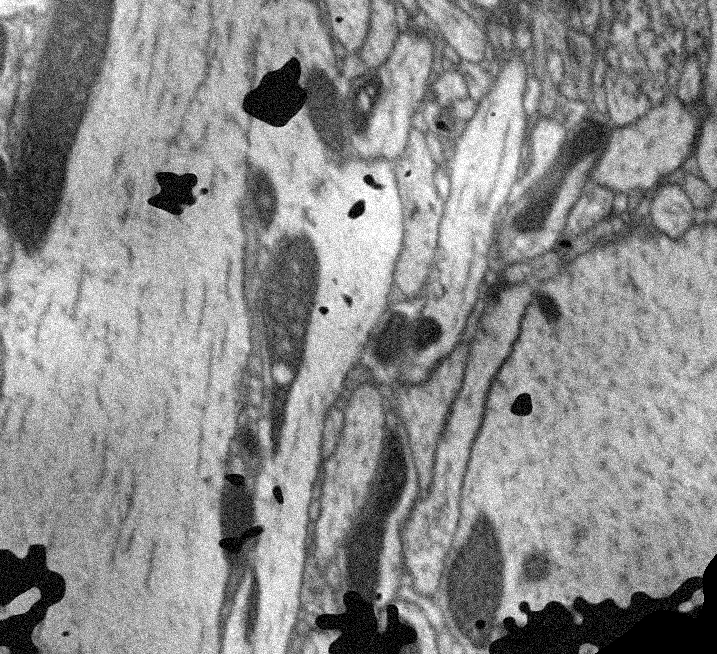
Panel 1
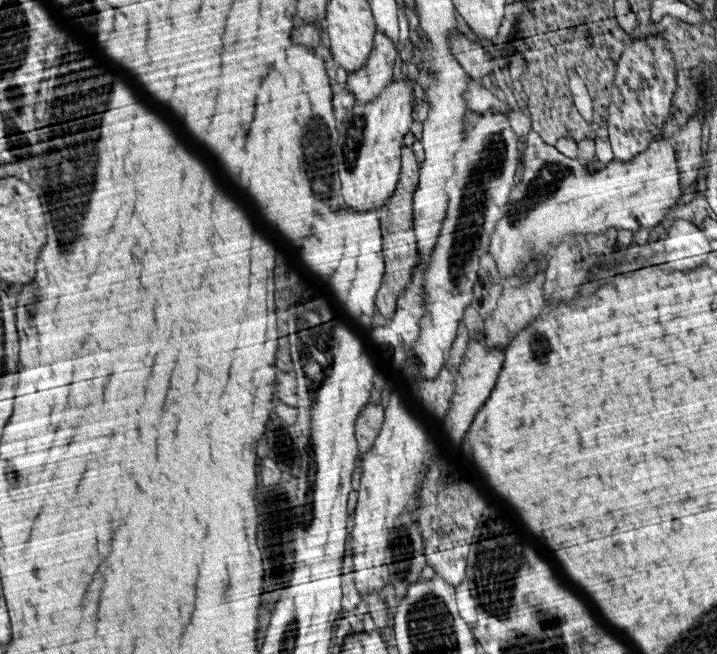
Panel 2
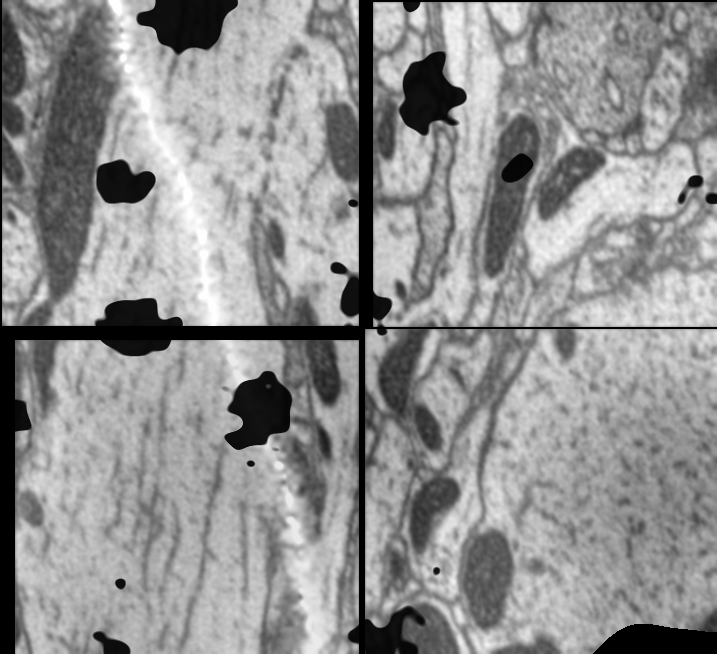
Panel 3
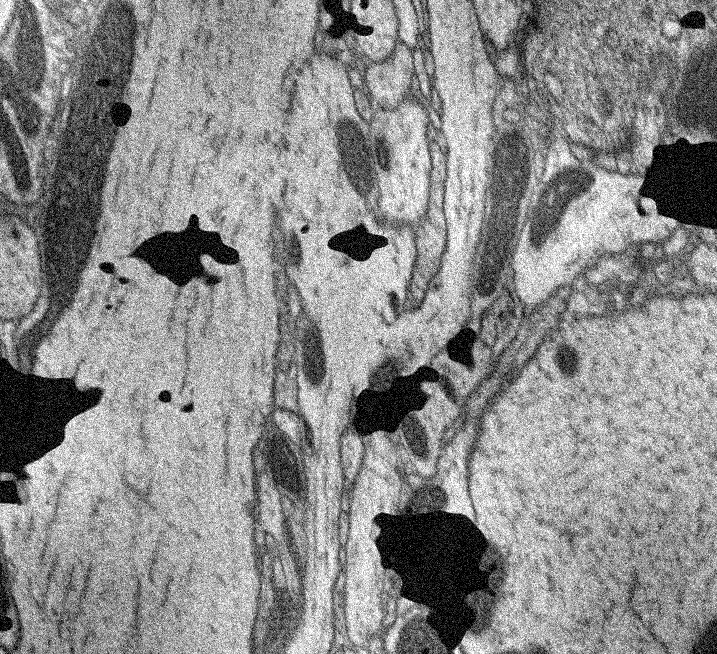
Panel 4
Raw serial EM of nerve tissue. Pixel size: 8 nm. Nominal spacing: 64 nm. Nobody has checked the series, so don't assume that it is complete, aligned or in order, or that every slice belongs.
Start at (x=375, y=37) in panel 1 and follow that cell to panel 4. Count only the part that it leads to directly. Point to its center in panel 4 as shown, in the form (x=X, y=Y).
(x=388, y=82)

